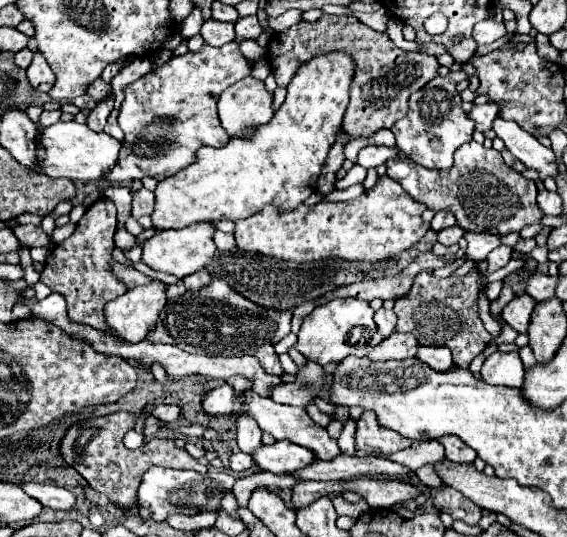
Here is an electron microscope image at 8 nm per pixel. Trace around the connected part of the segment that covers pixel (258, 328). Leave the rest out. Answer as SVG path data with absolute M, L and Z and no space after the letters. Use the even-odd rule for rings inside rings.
M214 278L200 290L186 290L184 296L170 298L160 312L154 336L148 336L148 340L174 344L182 350L204 356L254 356L270 374L282 376L284 368L274 352L274 346L288 334L290 316L292 312L276 312L256 306L236 294L226 282Z

